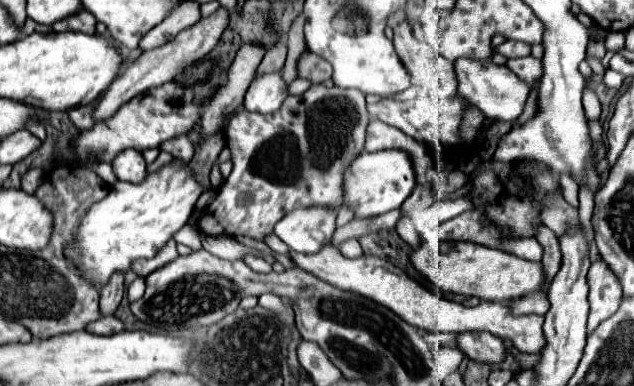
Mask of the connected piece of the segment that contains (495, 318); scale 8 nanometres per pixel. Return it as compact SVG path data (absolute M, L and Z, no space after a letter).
M326 244L326 248L322 248L322 252L316 252L310 256L298 256L296 252L290 252L290 256L298 268L314 274L316 278L320 278L336 288L356 292L360 296L366 296L366 298L398 312L398 316L402 316L402 320L406 320L408 324L414 324L416 328L432 330L432 332L470 332L470 330L490 332L498 338L512 340L512 344L518 350L528 352L528 354L538 354L546 346L546 338L544 338L544 330L542 330L544 316L538 316L538 314L516 316L512 312L512 308L502 302L480 302L478 306L466 308L452 300L440 298L434 290L430 290L426 286L422 288L422 284L412 280L404 270L400 270L392 262L382 260L378 256L358 256L358 258L350 260L350 258L344 258L340 254L340 250L330 244Z

